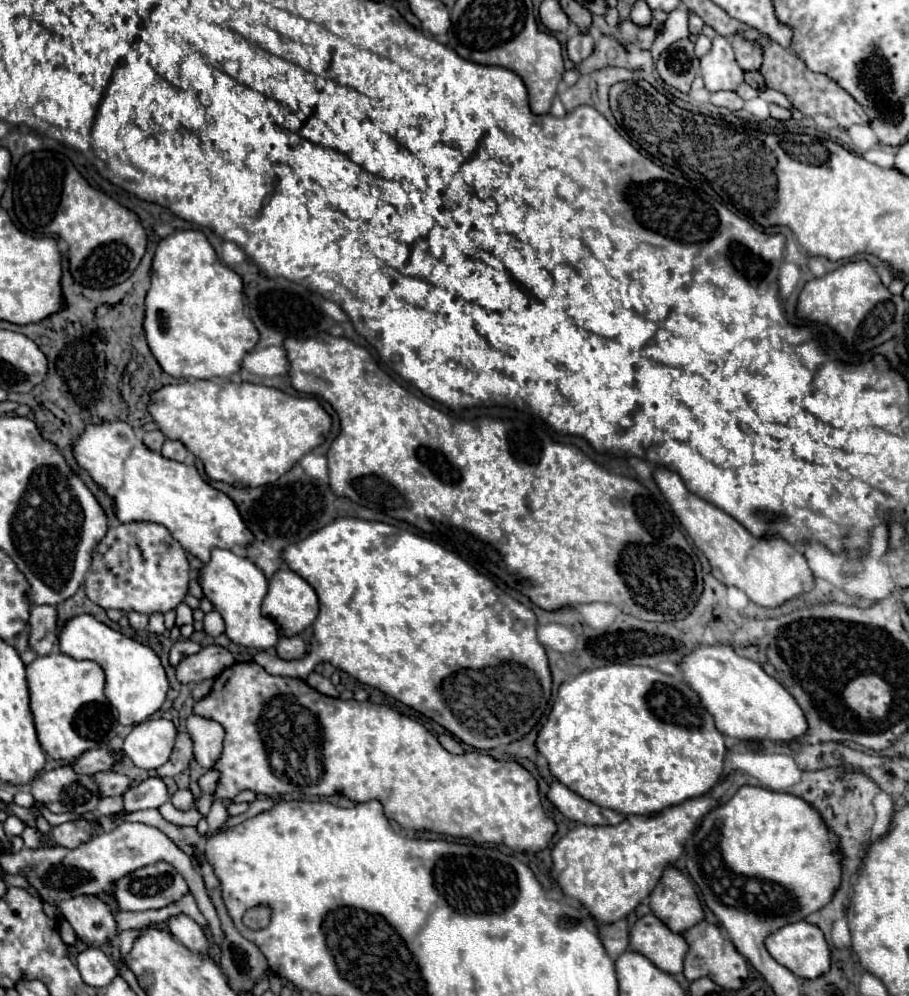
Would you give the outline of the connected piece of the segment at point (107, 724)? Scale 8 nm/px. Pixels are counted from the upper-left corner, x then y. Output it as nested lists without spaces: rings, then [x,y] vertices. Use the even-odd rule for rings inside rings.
[[[64,653],[36,657],[26,667],[30,693],[30,711],[42,749],[66,763],[76,761],[82,753],[106,747],[116,735],[116,719],[104,695],[104,671],[94,661],[76,661]]]

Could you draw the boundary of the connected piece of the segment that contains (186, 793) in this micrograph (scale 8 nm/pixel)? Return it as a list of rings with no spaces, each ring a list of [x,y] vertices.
[[[180,789],[180,791],[176,791],[176,793],[172,795],[172,805],[174,805],[176,809],[182,809],[182,811],[190,809],[190,807],[194,805],[194,795],[192,795],[192,791],[190,791],[190,789]]]

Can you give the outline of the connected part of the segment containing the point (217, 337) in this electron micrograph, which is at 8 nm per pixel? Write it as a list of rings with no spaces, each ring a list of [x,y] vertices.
[[[186,229],[160,239],[144,309],[144,333],[150,351],[172,377],[228,377],[240,371],[242,357],[258,343],[258,331],[244,315],[240,275],[218,261],[202,231]]]

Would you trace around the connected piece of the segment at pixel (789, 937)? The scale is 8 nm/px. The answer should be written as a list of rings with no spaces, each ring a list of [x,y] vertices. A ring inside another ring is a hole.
[[[796,921],[796,923],[784,925],[782,929],[770,933],[764,943],[766,943],[768,953],[780,965],[784,965],[788,971],[792,971],[796,977],[814,979],[830,969],[830,949],[824,939],[824,933],[816,925],[810,925],[806,921]]]

